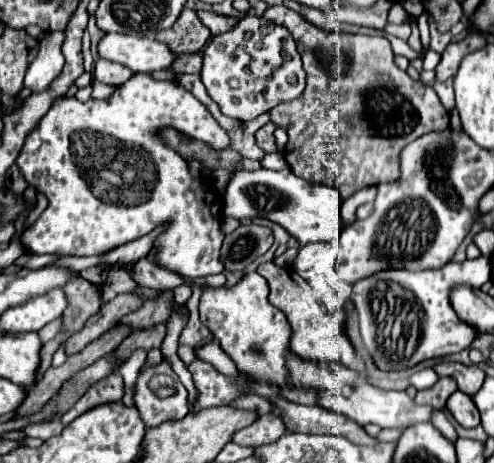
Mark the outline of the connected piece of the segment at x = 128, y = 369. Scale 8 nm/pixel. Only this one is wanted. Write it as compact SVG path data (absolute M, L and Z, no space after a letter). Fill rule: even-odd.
M137 348L131 352L131 356L119 366L119 374L124 380L125 395L122 398L122 402L126 406L135 406L133 402L133 384L139 375L139 370L143 366L147 358L147 350L145 348Z

